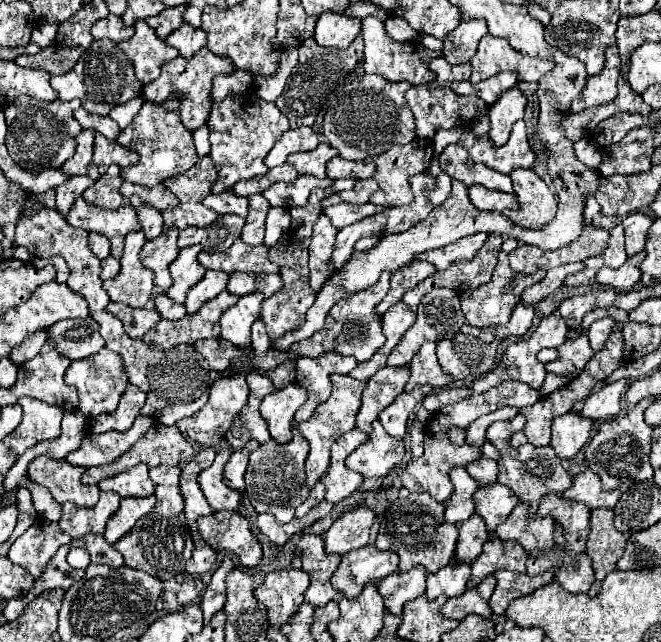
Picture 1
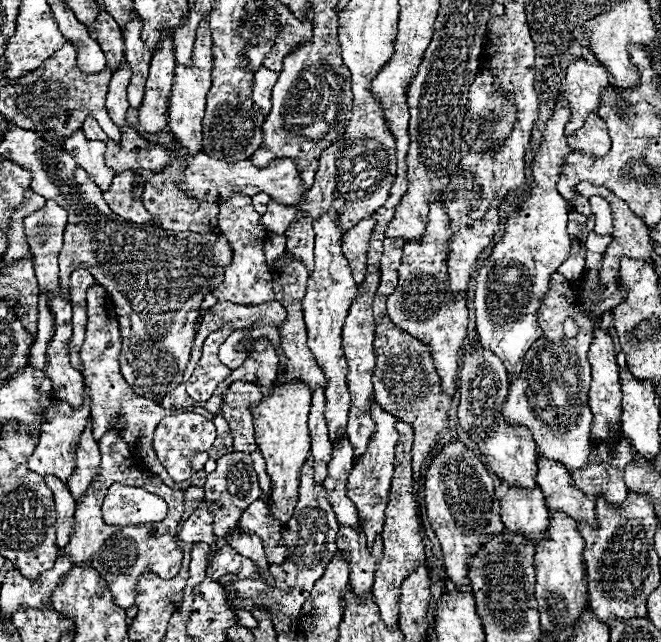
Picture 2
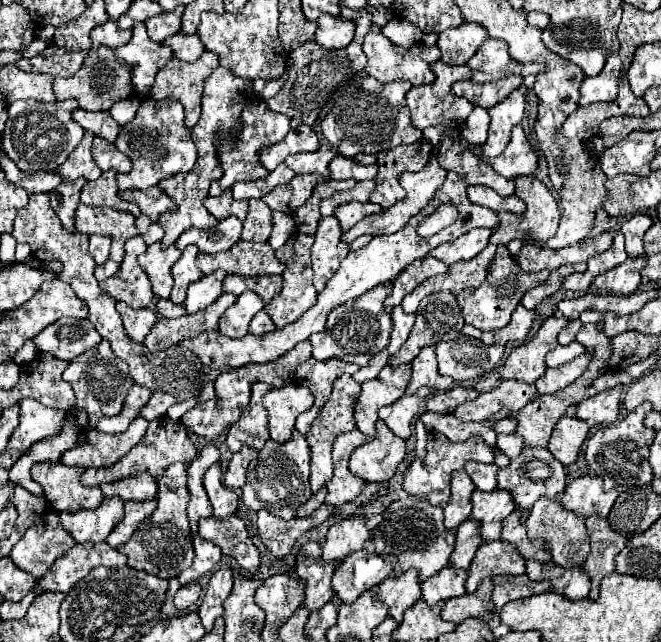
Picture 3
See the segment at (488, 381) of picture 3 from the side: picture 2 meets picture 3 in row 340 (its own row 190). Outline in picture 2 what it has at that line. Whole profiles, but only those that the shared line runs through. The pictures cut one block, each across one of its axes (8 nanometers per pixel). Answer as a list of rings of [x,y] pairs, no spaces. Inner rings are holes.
[[[558,94],[554,100],[554,112],[546,122],[542,142],[530,166],[532,184],[528,196],[520,198],[514,204],[514,210],[506,214],[502,240],[492,248],[492,254],[478,268],[474,290],[476,330],[484,348],[502,358],[510,378],[518,376],[526,350],[542,336],[542,328],[538,326],[538,308],[548,290],[550,274],[558,270],[570,252],[570,238],[566,234],[566,200],[556,190],[560,166],[572,152],[600,158],[606,156],[610,148],[608,128],[598,114],[588,116],[580,130],[576,130],[572,136],[566,136],[564,128],[570,116],[568,102],[562,94]]]

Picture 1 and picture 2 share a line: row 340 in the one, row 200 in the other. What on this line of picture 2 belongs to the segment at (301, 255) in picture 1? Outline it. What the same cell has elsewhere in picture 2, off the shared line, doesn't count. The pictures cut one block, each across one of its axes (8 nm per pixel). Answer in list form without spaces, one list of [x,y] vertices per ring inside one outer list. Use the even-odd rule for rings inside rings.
[[[272,200],[268,204],[268,210],[266,214],[262,214],[262,226],[274,234],[284,234],[290,226],[290,222],[296,220],[296,208],[292,206],[284,206],[284,204],[278,204],[276,200]]]

